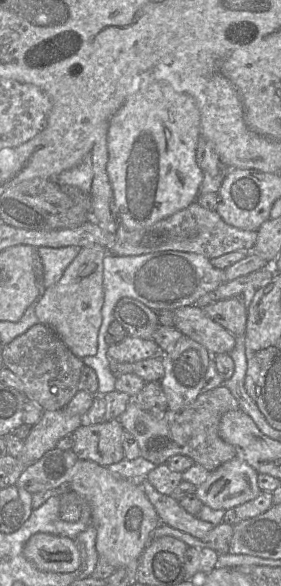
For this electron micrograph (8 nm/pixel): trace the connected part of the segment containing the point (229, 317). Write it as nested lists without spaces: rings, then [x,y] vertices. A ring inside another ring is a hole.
[[[233,297],[221,300],[203,307],[202,310],[235,337],[245,335],[247,307],[244,303],[243,297]]]

